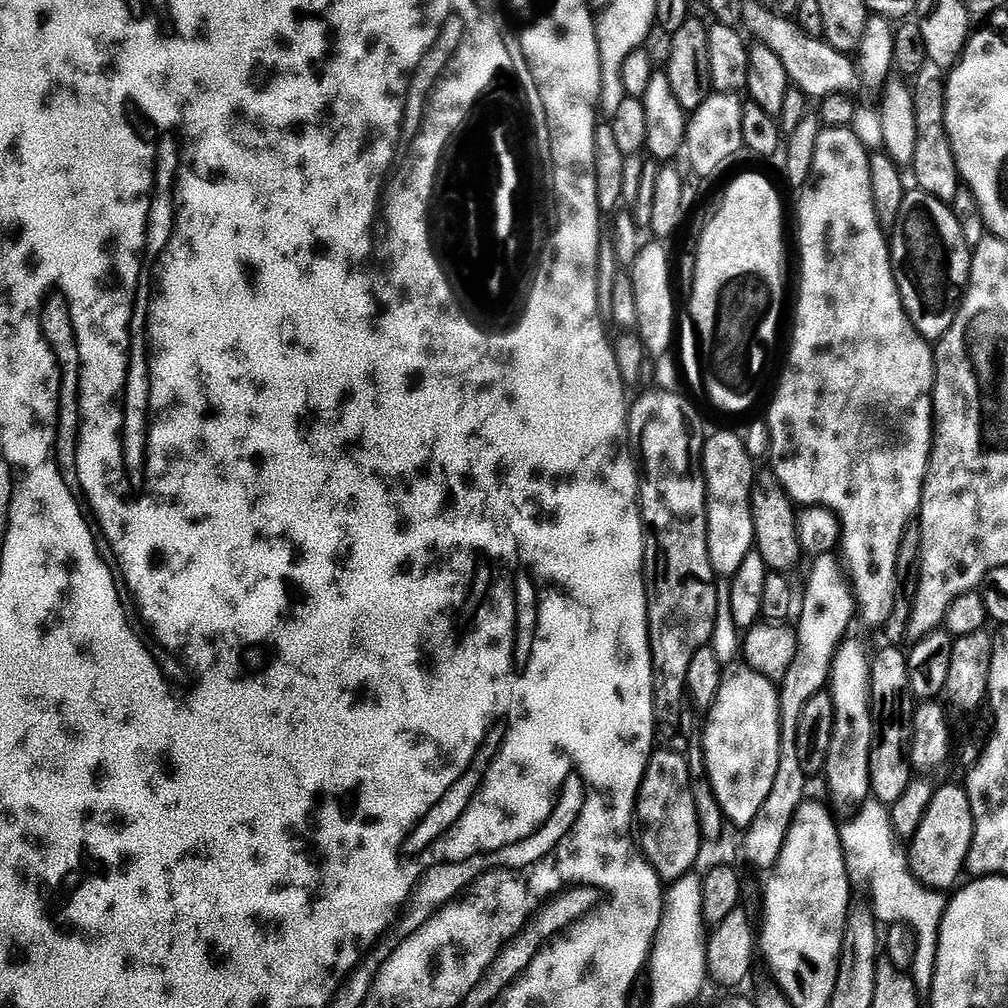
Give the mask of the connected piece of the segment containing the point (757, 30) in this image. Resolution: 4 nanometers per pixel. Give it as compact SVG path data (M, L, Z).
M758 2L745 3L744 19L747 27L752 27L756 38L770 46L770 50L774 50L778 58L782 58L782 66L786 66L789 81L795 87L797 84L806 95L825 98L840 93L855 94L854 92L859 90L860 76L852 65L851 55L834 50L823 39L807 36L800 29L799 23L793 22L786 16L777 16Z

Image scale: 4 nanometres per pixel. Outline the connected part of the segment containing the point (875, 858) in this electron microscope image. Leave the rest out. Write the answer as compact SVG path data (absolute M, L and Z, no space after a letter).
M868 798L860 807L854 818L840 828L848 879L853 885L869 882L870 904L873 915L879 921L886 924L903 923L914 932L916 948L912 977L918 993L929 993L935 972L941 918L947 908L947 899L941 891L926 887L913 875L908 866L907 853L902 848L898 849L896 844L897 837L887 805L875 798Z

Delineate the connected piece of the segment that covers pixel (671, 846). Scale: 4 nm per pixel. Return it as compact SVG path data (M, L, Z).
M660 746L652 753L636 795L635 819L644 823L644 852L649 856L651 867L656 869L661 881L671 882L689 875L697 867L699 850L702 843L698 810L695 808L692 793L691 770L687 755L683 751L675 752L672 746Z

